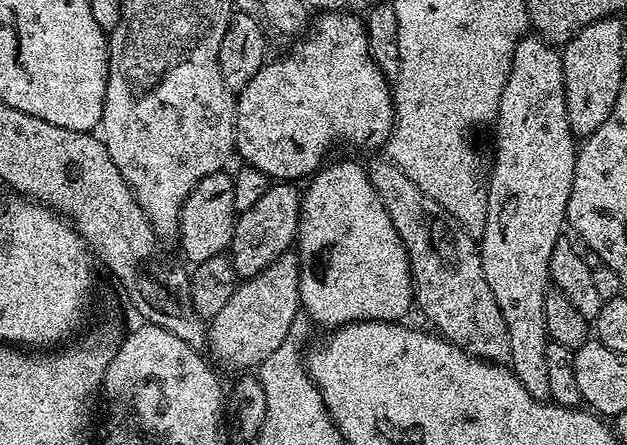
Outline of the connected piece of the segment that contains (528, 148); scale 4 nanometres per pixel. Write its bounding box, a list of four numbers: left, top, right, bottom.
[478,35,578,401]

